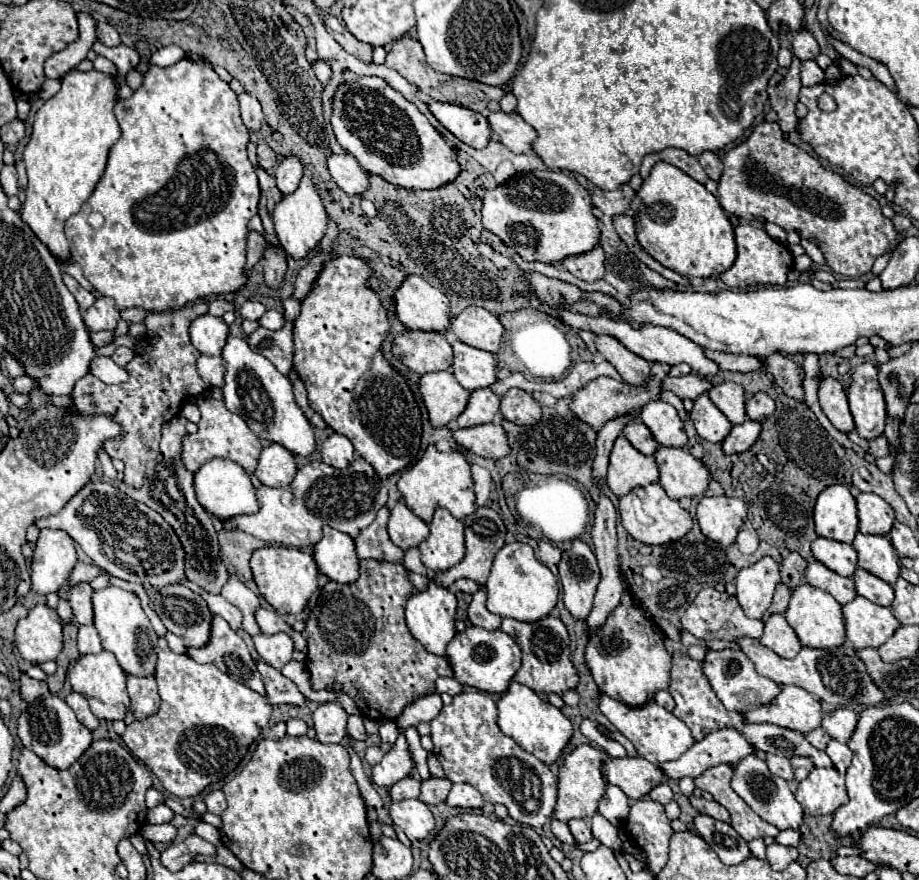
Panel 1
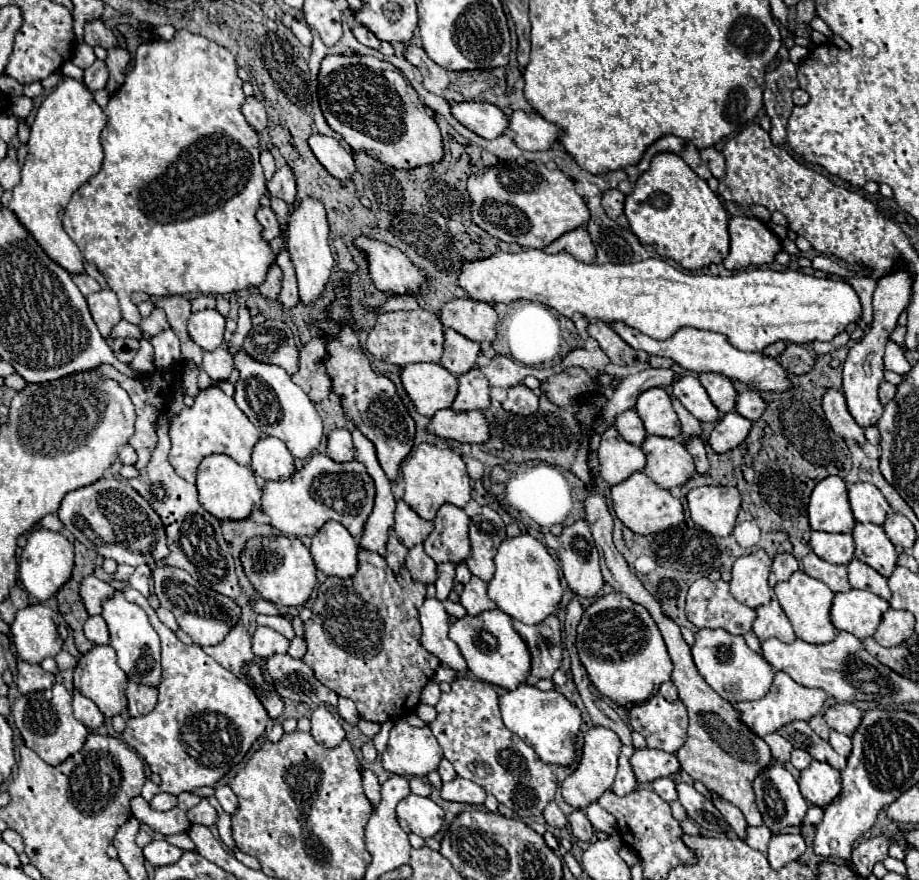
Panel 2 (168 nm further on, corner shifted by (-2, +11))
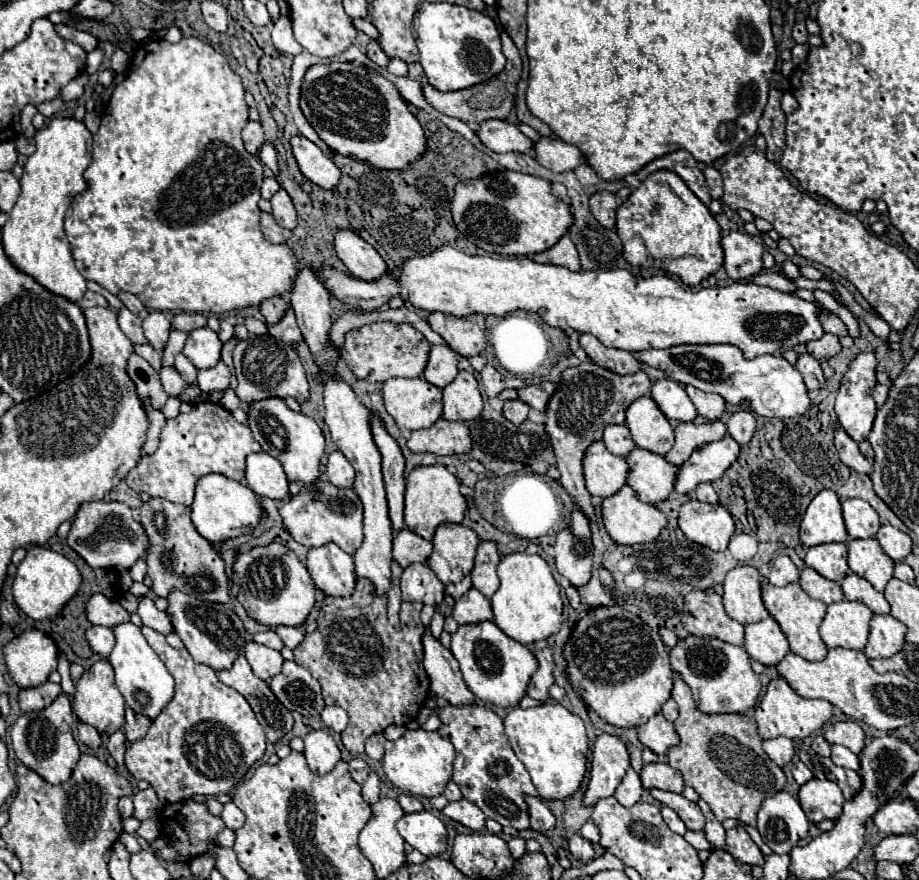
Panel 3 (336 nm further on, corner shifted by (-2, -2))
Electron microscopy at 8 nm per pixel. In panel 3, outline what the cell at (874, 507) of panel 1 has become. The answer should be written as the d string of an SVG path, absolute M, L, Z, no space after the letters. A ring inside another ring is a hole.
M851 498L841 502L843 506L843 520L851 540L855 538L873 538L881 526L879 514L869 506L869 502L861 498Z

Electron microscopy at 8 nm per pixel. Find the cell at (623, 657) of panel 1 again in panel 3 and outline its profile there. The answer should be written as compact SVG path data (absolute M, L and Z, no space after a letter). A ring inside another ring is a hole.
M619 604L601 606L587 612L573 628L563 658L567 662L567 678L579 698L599 714L601 720L621 728L635 728L645 724L651 716L661 712L661 706L669 700L673 688L673 670L669 666L669 654L661 642L661 636L651 630L637 614L627 612Z

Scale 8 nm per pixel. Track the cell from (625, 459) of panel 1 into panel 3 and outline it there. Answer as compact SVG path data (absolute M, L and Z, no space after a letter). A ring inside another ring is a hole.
M593 442L593 446L585 450L583 476L591 496L613 496L621 486L625 486L627 472L627 462L621 456L611 454L603 442Z

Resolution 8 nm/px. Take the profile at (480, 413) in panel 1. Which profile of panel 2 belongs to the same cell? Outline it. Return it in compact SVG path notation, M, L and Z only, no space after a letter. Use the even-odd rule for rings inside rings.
M471 369L459 377L459 393L453 401L455 411L485 411L491 405L491 385L479 369Z

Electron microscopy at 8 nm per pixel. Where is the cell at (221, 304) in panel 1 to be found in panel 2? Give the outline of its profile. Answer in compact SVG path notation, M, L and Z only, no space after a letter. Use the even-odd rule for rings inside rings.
M199 295L195 299L191 299L191 307L193 311L201 311L201 309L215 309L215 297L213 295Z

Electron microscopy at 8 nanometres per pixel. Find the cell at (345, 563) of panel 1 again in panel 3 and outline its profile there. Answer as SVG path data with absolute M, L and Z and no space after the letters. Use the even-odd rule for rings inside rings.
M333 542L319 548L309 548L307 570L315 586L327 596L349 598L355 590L353 558Z

